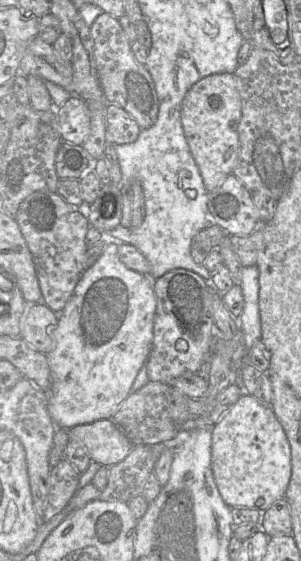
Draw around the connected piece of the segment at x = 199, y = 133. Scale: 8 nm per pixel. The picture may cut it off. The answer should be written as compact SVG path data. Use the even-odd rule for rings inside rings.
M234 73L214 74L199 80L182 101L181 123L184 135L208 192L219 188L237 165L241 116L241 98Z

